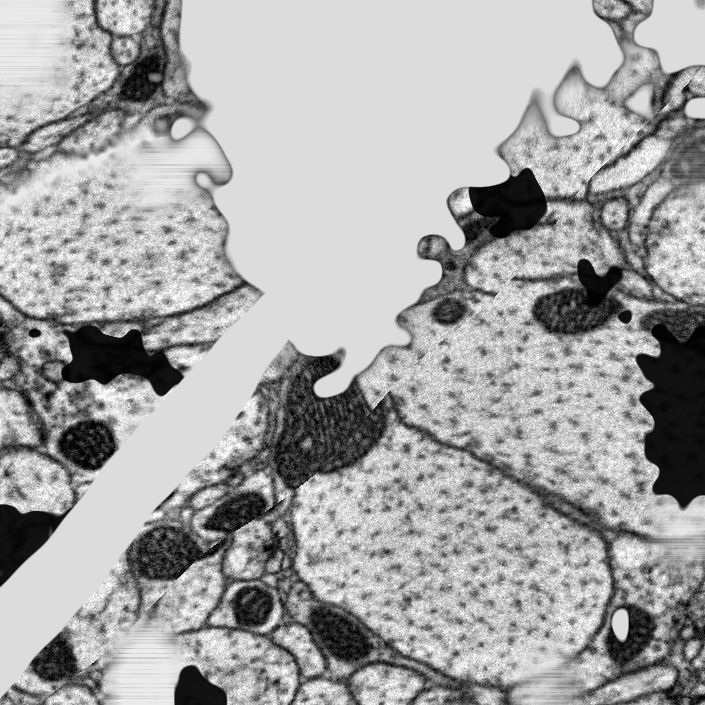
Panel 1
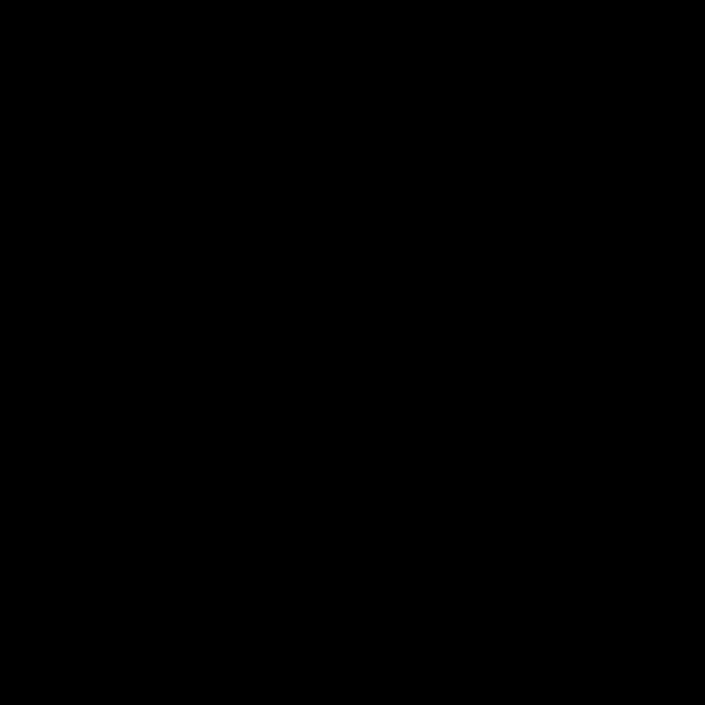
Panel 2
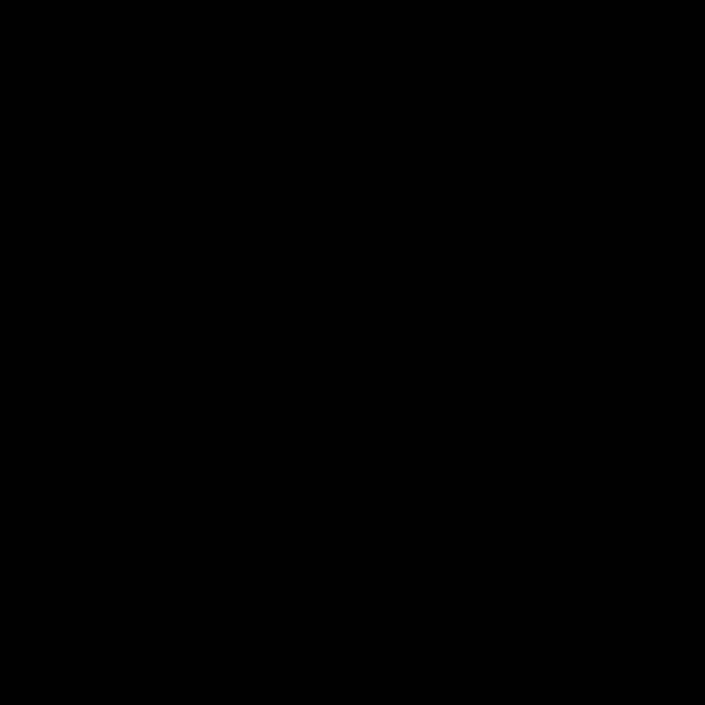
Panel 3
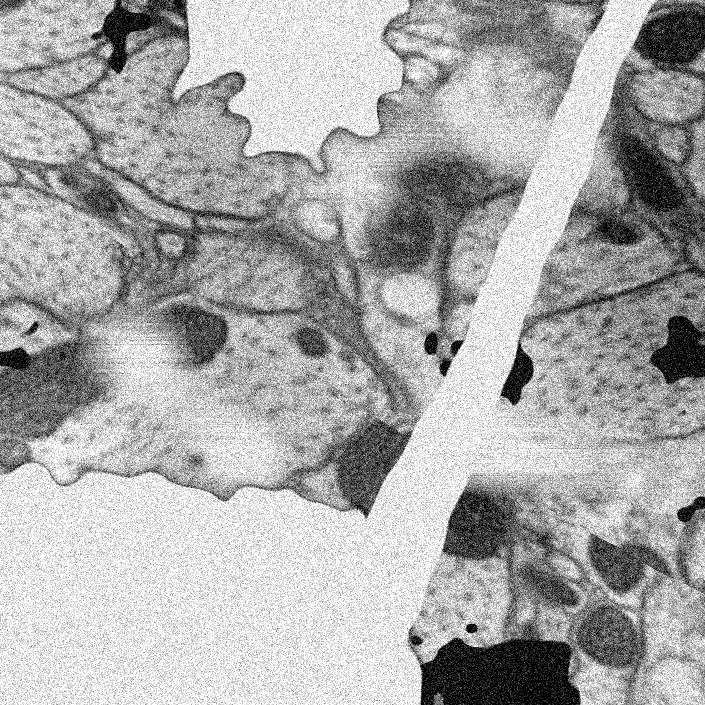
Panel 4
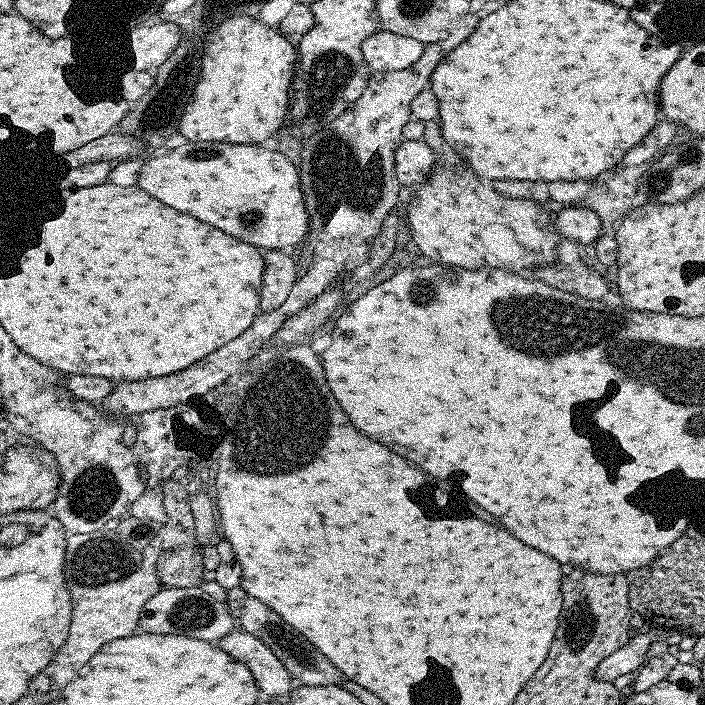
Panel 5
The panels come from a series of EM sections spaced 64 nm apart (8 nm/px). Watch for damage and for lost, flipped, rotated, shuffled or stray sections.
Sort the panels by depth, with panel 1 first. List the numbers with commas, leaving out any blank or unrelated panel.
1, 4, 5

